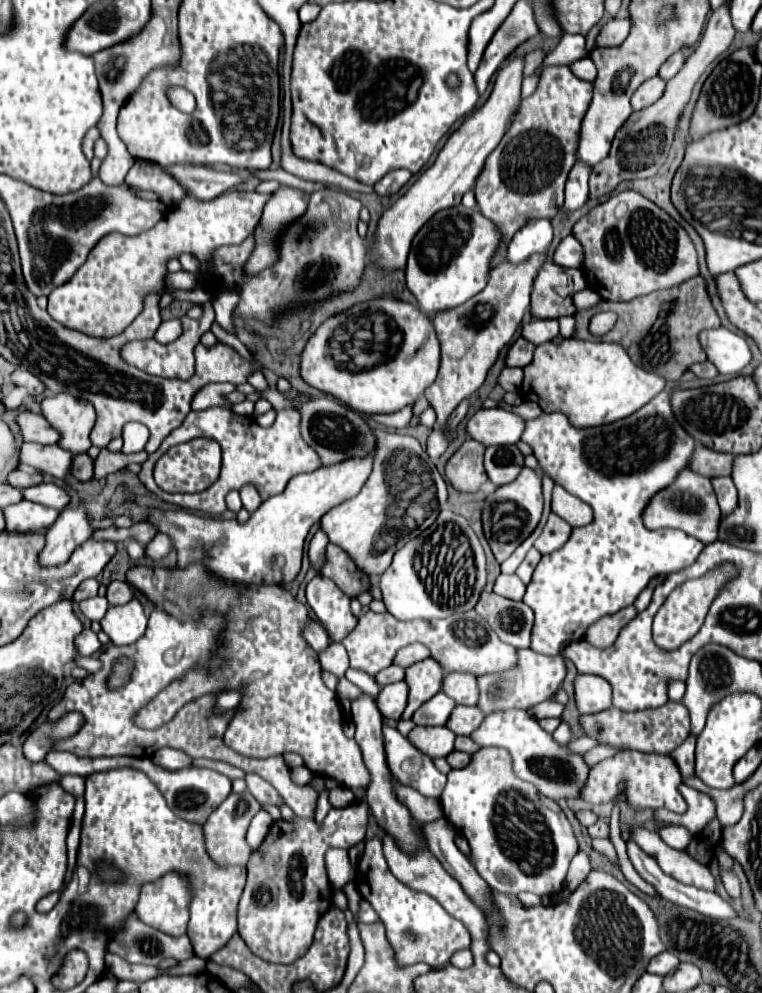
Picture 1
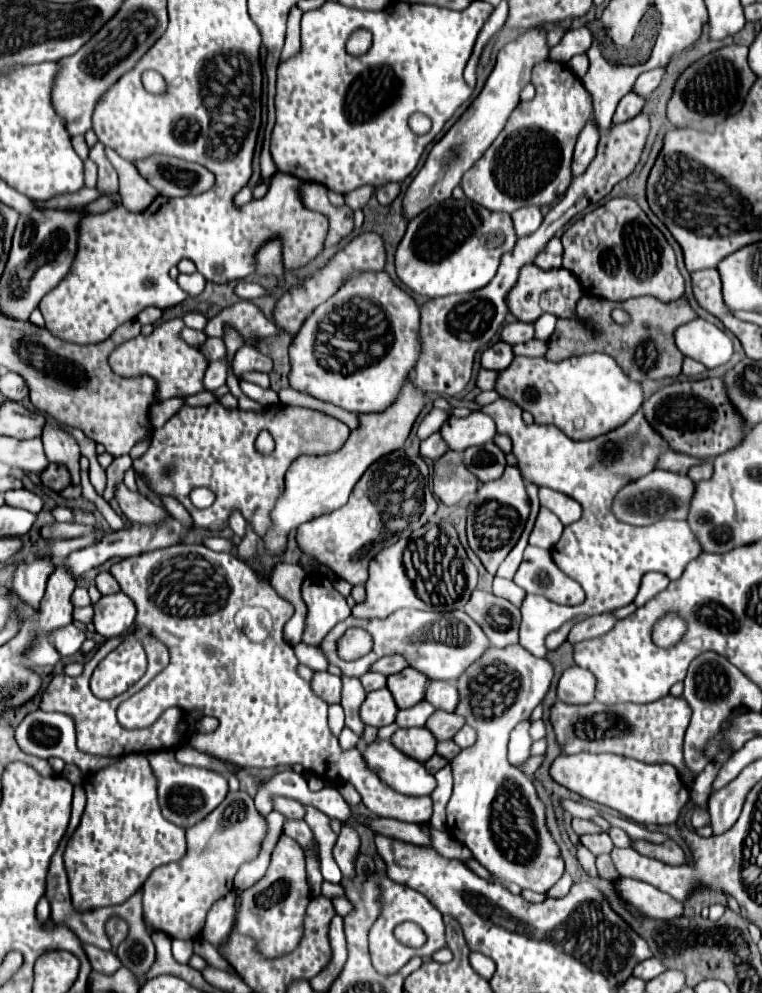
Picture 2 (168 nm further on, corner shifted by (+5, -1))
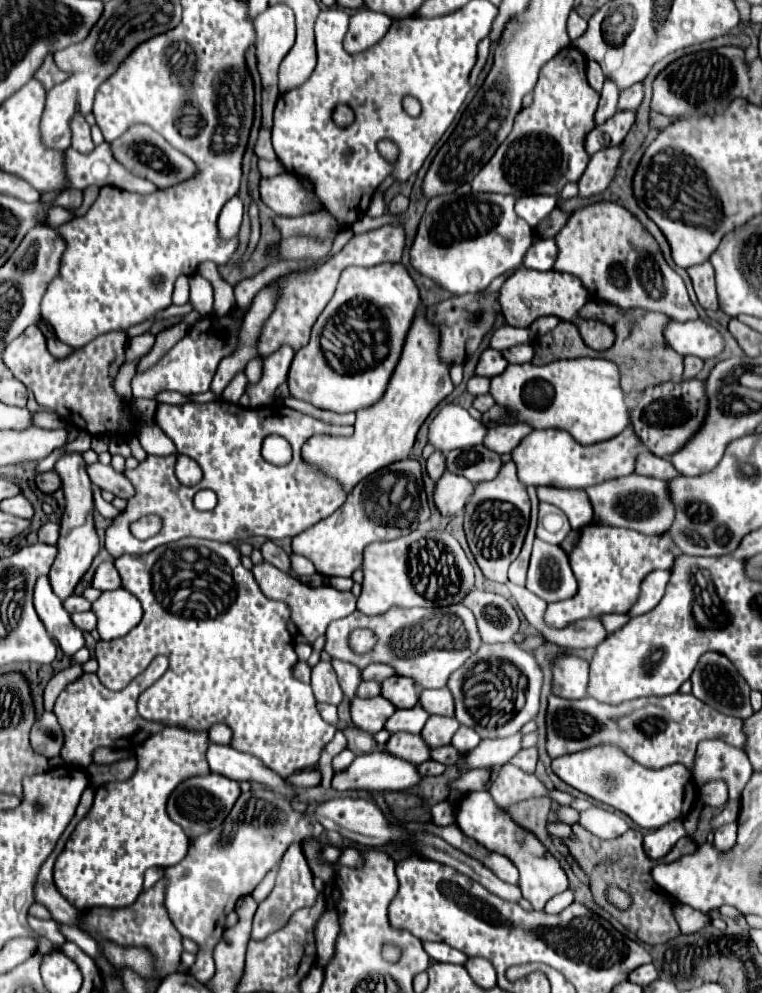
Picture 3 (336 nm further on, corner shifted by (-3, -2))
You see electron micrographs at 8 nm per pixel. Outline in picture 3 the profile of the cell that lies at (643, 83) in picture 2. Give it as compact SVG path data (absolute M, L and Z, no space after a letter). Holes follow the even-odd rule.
M635 83L619 97L619 109L637 109L643 101L643 83Z

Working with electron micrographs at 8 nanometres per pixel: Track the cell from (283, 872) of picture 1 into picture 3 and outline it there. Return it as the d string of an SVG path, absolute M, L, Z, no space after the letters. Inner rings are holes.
M291 843L289 849L285 851L283 859L281 859L281 867L277 871L277 881L275 881L275 887L273 891L269 893L267 899L263 899L259 903L259 909L255 913L255 919L253 919L253 931L251 931L251 939L263 939L263 937L269 937L273 931L281 929L289 917L301 909L301 907L309 907L313 905L313 899L317 897L317 889L313 885L313 873L309 869L309 863L305 859L305 853L303 853L303 847L301 843Z

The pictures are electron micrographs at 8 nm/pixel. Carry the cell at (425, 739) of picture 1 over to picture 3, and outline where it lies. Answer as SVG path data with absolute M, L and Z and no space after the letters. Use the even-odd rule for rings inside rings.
M393 733L385 745L385 751L393 751L397 757L421 765L431 759L431 747L421 735L413 733Z

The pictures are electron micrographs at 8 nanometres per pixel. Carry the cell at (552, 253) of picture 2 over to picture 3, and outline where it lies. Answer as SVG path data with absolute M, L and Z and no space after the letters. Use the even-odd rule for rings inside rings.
M551 237L551 239L537 239L537 241L529 247L523 263L525 263L525 267L529 267L529 269L551 271L553 265L555 265L555 261L557 261L557 255L559 255L559 251L557 251L557 243L555 243L553 237Z

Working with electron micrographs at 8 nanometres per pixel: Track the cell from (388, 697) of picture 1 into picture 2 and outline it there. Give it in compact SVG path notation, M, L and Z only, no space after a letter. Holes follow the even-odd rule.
M387 688L375 690L375 692L369 692L365 702L361 704L361 720L367 726L381 728L381 726L395 722L397 710L399 708L397 708L397 704L395 704L395 700Z

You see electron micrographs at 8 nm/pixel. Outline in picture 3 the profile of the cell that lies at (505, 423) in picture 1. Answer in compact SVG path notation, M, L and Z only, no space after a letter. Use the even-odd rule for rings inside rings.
M445 405L429 425L429 443L441 451L481 445L487 435L487 425L473 419L467 409L459 405Z

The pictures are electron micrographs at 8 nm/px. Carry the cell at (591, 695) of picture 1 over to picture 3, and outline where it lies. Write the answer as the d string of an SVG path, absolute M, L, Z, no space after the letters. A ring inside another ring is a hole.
M561 655L553 667L553 695L563 699L587 697L589 663L575 655Z

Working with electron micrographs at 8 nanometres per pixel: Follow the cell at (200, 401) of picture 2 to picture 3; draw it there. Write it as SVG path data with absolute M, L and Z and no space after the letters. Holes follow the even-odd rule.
M165 391L165 393L159 393L157 395L157 401L159 403L169 403L169 405L183 405L183 403L189 403L191 399L183 393L171 393L171 391Z

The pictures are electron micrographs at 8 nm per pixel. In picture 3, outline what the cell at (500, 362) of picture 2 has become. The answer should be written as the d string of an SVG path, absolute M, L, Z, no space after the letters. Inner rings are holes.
M485 349L481 359L479 359L479 365L475 369L477 375L487 375L487 377L495 377L495 375L501 375L507 367L507 359L503 357L501 351L497 349Z

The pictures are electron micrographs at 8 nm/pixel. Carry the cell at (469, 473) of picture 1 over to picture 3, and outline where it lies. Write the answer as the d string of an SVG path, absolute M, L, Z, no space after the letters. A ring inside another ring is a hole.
M445 471L435 487L435 505L443 515L457 515L463 511L473 491L475 485L469 479Z

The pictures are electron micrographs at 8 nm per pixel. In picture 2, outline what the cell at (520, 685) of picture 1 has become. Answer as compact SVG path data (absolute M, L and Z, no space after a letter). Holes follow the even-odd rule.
M509 644L505 648L489 646L485 654L461 674L457 680L459 704L455 714L465 718L465 724L477 730L477 742L461 750L453 758L453 794L447 802L447 832L465 844L475 860L483 864L491 876L499 878L503 884L515 882L519 888L529 888L533 892L545 894L563 876L563 858L559 846L551 838L545 826L545 806L541 804L533 782L515 766L507 762L507 740L509 732L523 720L529 720L535 706L545 698L553 678L553 668L545 658L537 658L527 652L521 644Z

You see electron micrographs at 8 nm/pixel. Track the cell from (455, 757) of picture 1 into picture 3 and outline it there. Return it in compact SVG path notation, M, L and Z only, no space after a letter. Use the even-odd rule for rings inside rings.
M425 761L423 765L419 765L419 771L421 775L443 775L445 771L445 765L443 763L437 763L437 761Z

